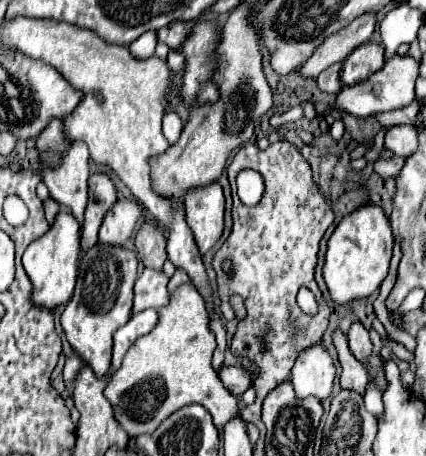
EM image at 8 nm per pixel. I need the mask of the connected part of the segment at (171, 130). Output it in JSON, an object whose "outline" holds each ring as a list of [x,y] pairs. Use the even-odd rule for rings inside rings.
{"outline":[[[174,110],[166,112],[166,116],[164,116],[164,136],[168,136],[168,142],[174,144],[180,138],[180,132],[182,132],[180,116]]]}

